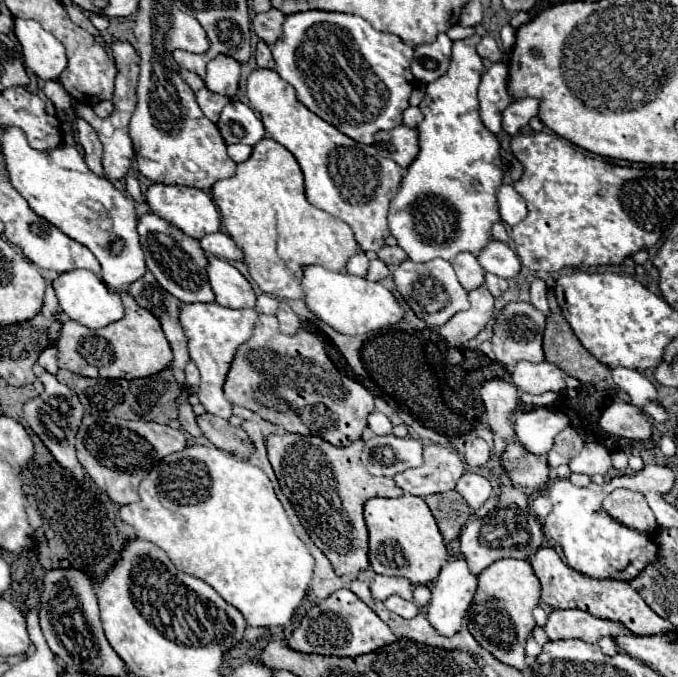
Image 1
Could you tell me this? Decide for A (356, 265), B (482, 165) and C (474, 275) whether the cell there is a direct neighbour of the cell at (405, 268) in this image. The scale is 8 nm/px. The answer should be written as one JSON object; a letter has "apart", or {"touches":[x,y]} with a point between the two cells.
{"A":"apart","B":{"touches":[430,260]},"C":{"touches":[457,278]}}

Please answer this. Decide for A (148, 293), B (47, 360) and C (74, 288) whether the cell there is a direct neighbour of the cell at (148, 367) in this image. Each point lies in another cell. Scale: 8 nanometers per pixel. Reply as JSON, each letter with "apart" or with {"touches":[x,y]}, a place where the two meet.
{"A":{"touches":[156,319]},"B":{"touches":[56,357]},"C":{"touches":[105,325]}}

